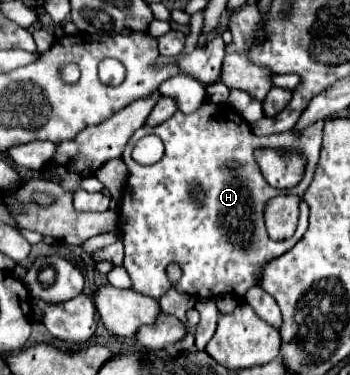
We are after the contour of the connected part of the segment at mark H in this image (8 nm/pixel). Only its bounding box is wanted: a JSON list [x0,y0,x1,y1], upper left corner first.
[118,100,324,300]

